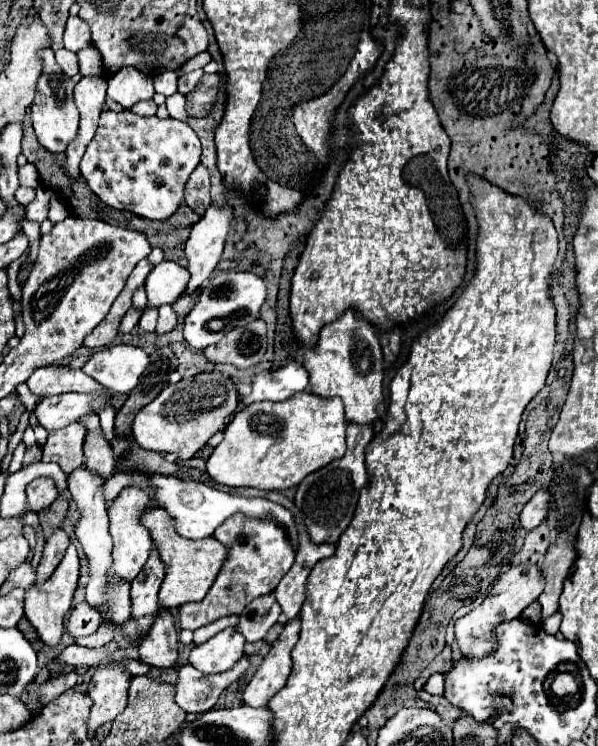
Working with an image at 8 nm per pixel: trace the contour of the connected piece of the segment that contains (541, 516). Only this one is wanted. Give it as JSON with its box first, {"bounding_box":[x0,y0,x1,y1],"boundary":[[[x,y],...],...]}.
{"bounding_box":[519,490,549,530],"boundary":[[[539,490],[539,492],[525,504],[525,508],[523,508],[521,516],[519,516],[521,526],[523,526],[525,530],[537,528],[537,526],[545,520],[547,510],[549,510],[549,494]]]}

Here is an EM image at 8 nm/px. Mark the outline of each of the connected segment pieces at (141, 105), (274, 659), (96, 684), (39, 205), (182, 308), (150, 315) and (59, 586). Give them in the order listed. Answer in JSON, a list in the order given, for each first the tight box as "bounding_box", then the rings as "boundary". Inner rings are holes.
[{"bounding_box":[131,100,157,116],"boundary":[[[145,100],[145,102],[137,102],[131,112],[135,114],[141,114],[141,116],[153,116],[157,112],[157,104],[153,100]]]},{"bounding_box":[243,616,299,708],"boundary":[[[299,616],[289,620],[279,638],[271,644],[271,652],[247,684],[243,692],[243,704],[251,708],[263,708],[285,686],[291,672],[291,648],[299,636]]]},{"bounding_box":[87,668,131,730],"boundary":[[[99,668],[87,688],[87,696],[93,700],[87,730],[97,730],[105,722],[115,720],[127,706],[127,688],[131,674],[125,668]]]},{"bounding_box":[25,188,53,224],"boundary":[[[37,188],[37,198],[33,200],[33,204],[29,204],[25,210],[27,210],[27,216],[25,216],[25,220],[29,220],[29,222],[37,222],[37,224],[41,224],[43,220],[47,220],[47,210],[49,210],[49,198],[51,198],[53,194],[51,192],[47,192],[45,188]]]},{"bounding_box":[172,288,201,324],"boundary":[[[198,288],[187,296],[179,297],[178,300],[172,305],[178,316],[178,324],[182,324],[184,322],[185,316],[197,302],[200,290],[201,288]]]},{"bounding_box":[139,306,157,332],"boundary":[[[147,306],[141,314],[141,320],[139,320],[139,332],[153,332],[155,330],[155,324],[157,324],[157,308],[151,308]]]},{"bounding_box":[25,544,79,646],"boundary":[[[69,544],[61,564],[55,568],[55,572],[49,576],[49,580],[45,580],[45,584],[31,584],[25,590],[25,616],[37,630],[39,638],[49,646],[55,646],[61,640],[63,618],[65,618],[67,610],[71,608],[71,598],[73,598],[73,592],[77,586],[77,578],[79,578],[79,556],[77,556],[77,548],[73,544]]]}]

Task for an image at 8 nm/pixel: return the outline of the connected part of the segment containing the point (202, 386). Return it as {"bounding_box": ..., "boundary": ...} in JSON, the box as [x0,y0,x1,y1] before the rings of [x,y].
{"bounding_box":[133,370,239,460],"boundary":[[[215,370],[201,372],[197,376],[183,378],[177,384],[167,386],[153,402],[143,406],[133,420],[133,438],[145,450],[175,454],[179,460],[189,460],[207,444],[207,440],[213,434],[217,434],[219,430],[223,430],[227,426],[227,420],[237,410],[237,404],[239,404],[239,394],[237,394],[237,388],[235,388],[233,380],[227,374],[221,374],[221,372],[215,372]]]}

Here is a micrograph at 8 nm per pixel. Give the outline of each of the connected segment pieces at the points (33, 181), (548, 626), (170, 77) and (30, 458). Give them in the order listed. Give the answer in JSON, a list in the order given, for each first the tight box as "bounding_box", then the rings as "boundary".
[{"bounding_box":[18,163,39,188],"boundary":[[[27,163],[23,168],[19,168],[18,177],[21,186],[31,186],[31,188],[37,188],[37,186],[39,186],[37,168],[33,168],[33,164]]]},{"bounding_box":[541,612,561,635],"boundary":[[[555,612],[553,616],[547,616],[547,618],[541,622],[543,630],[549,635],[555,635],[559,632],[559,624],[561,624],[561,612]]]},{"bounding_box":[153,72,177,96],"boundary":[[[163,72],[153,78],[155,92],[161,92],[163,96],[171,96],[177,92],[177,74],[175,72]]]},{"bounding_box":[23,444,42,467],"boundary":[[[35,444],[26,449],[24,460],[23,460],[23,467],[27,467],[28,465],[38,462],[42,460],[42,447],[38,444]]]}]

